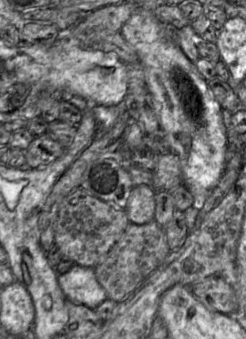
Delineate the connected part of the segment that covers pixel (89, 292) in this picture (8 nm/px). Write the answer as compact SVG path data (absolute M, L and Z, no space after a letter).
M73 266L70 271L58 275L58 283L67 300L75 304L83 304L95 310L102 302L108 299L108 294L98 282L94 267Z

